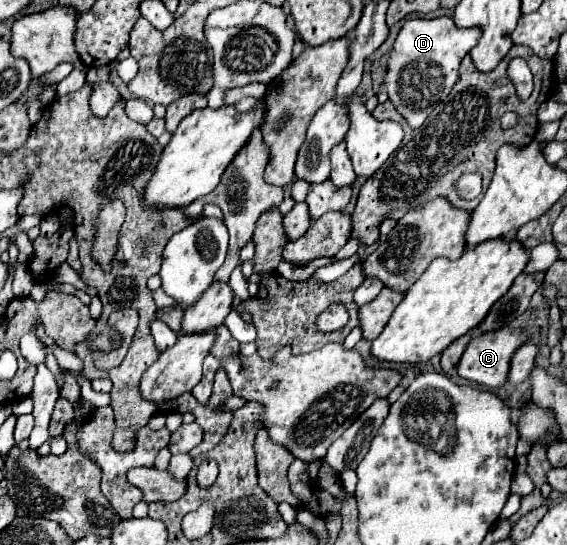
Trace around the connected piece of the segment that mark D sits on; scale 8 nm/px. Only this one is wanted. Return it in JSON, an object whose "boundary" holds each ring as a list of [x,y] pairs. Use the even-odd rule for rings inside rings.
{"boundary":[[[440,16],[434,20],[406,20],[386,66],[384,86],[394,108],[406,118],[406,122],[416,130],[432,114],[432,110],[446,102],[452,86],[458,80],[458,68],[462,58],[476,46],[480,32],[460,30],[450,16]]]}

